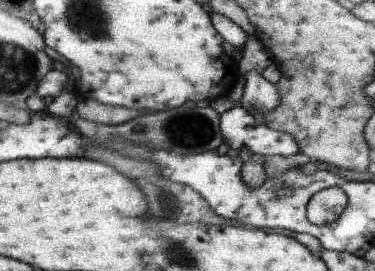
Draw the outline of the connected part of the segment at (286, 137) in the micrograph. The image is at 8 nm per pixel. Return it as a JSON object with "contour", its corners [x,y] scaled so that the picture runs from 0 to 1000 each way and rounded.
{"contour":[[[629,391],[587,421],[587,491],[592,517],[613,535],[616,565],[632,572],[651,539],[659,539],[675,565],[707,576],[779,576],[800,565],[795,520],[757,483],[739,483],[688,454],[675,424],[661,417],[645,391]]]}

